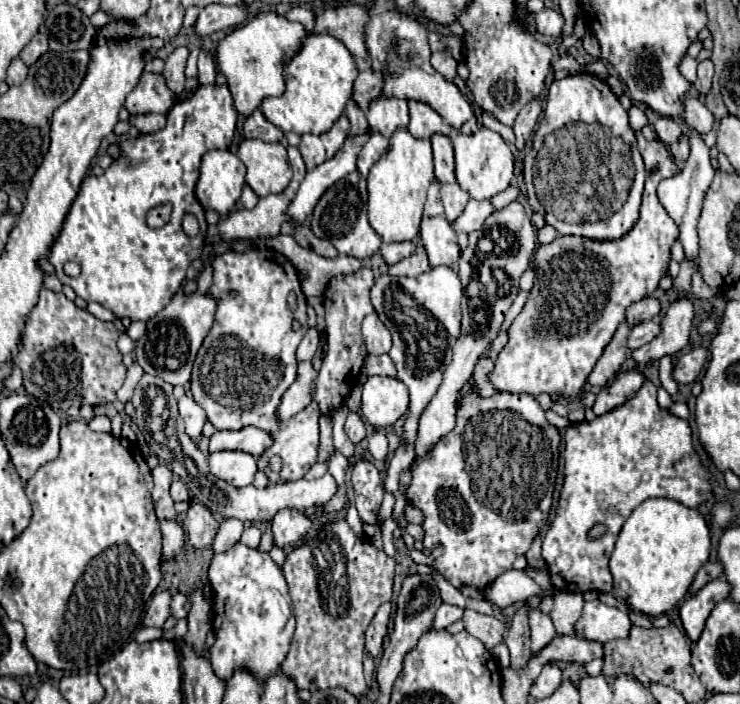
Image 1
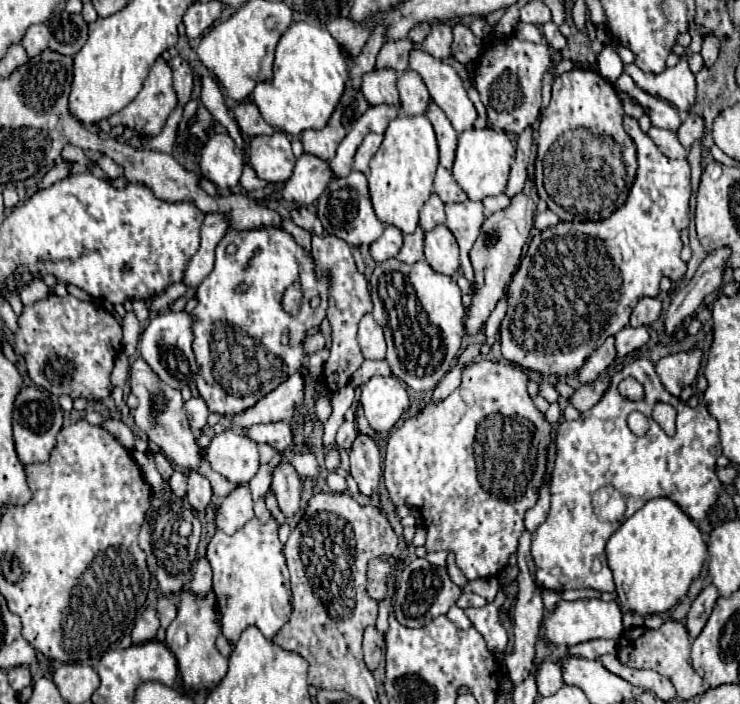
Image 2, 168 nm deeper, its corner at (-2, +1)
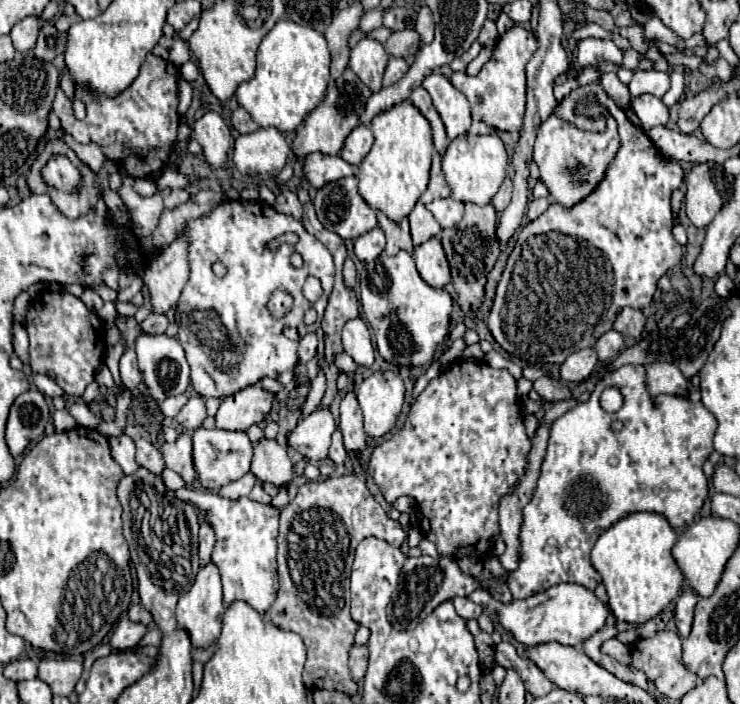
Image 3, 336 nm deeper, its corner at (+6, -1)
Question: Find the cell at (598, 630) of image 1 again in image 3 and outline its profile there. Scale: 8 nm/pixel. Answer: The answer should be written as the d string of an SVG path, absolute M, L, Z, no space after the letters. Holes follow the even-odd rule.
M572 582L552 586L544 592L536 592L528 598L512 600L508 604L492 598L488 592L474 592L470 600L474 600L486 612L490 612L504 630L508 630L518 642L526 646L544 644L544 642L560 642L568 646L582 644L594 632L604 628L604 622L608 616L608 608L596 598L592 590L580 584L572 584Z

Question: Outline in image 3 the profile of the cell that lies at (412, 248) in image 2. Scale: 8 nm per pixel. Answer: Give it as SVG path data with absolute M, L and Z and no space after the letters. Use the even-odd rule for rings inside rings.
M378 212L378 226L386 234L386 248L384 248L384 252L388 256L398 254L398 250L402 250L402 248L406 248L408 252L414 250L412 238L410 238L410 228L408 228L408 220L406 218L400 220L400 222L392 222L382 212Z

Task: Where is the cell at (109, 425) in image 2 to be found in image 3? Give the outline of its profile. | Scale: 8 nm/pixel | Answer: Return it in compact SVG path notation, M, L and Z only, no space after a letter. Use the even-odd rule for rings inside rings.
M70 404L68 406L70 416L80 424L80 426L88 426L88 428L96 428L98 426L98 418L90 412L90 408L86 404Z

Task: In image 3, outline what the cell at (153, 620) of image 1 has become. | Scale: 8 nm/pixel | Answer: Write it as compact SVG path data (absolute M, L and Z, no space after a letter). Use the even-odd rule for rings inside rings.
M122 618L114 628L114 634L110 638L110 648L112 650L130 650L138 644L138 640L144 634L146 634L146 626L134 624L128 618Z

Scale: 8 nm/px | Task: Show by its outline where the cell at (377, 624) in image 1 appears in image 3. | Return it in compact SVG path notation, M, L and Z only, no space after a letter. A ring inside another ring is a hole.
M352 646L350 648L350 676L354 682L362 682L362 676L366 674L366 664L368 664L366 646Z

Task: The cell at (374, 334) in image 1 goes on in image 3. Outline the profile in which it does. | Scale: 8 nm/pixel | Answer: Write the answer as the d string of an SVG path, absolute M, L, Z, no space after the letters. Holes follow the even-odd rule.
M354 318L346 322L342 330L342 344L344 352L352 356L358 366L372 366L374 364L374 348L370 340L370 332L362 318Z

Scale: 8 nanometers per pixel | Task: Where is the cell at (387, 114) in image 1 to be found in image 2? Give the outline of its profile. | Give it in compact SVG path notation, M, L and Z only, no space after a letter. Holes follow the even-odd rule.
M374 70L362 78L362 94L370 102L370 106L398 106L400 96L396 78L398 76L394 70Z

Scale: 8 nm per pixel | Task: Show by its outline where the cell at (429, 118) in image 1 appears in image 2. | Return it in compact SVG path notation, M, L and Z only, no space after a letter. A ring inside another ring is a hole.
M406 70L398 78L398 90L400 90L400 104L406 116L422 116L428 112L430 94L422 78L418 78L418 74Z

